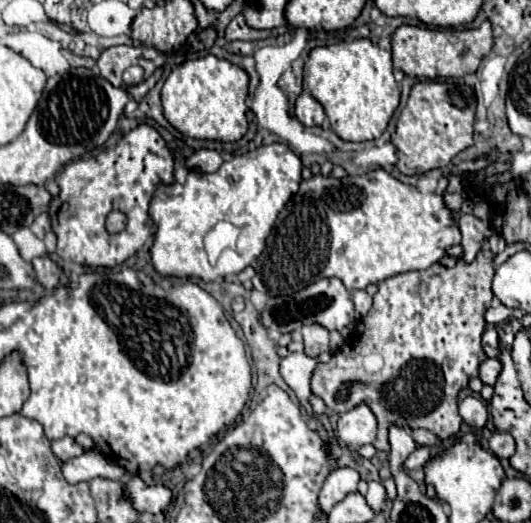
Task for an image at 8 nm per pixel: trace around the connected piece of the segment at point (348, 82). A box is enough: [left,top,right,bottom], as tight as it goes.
[305,38,401,142]

